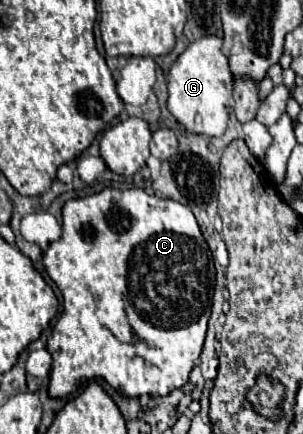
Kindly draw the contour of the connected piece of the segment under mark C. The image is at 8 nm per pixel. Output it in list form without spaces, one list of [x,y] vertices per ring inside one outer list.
[[[105,188],[97,194],[67,200],[63,212],[65,212],[63,214],[63,234],[43,254],[45,270],[63,294],[63,314],[57,320],[57,324],[47,340],[47,350],[53,356],[53,366],[51,366],[51,374],[49,374],[49,394],[55,398],[67,396],[67,394],[79,390],[79,386],[83,382],[93,380],[93,378],[105,378],[119,394],[125,394],[129,398],[135,398],[141,394],[165,396],[171,390],[181,388],[189,380],[189,372],[195,368],[195,364],[201,356],[205,332],[207,332],[207,322],[209,322],[209,314],[211,314],[211,304],[213,304],[213,292],[215,292],[213,256],[211,256],[211,250],[203,238],[203,232],[193,216],[193,212],[177,200],[157,198],[157,196],[147,194],[141,188],[129,188],[129,190]]]

